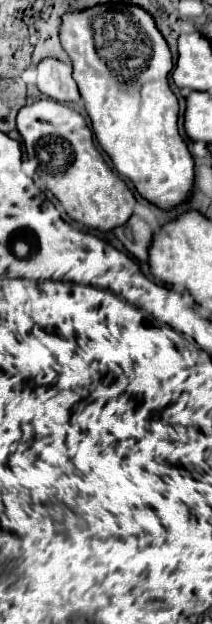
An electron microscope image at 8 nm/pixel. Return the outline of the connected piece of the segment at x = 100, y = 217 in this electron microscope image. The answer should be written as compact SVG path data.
M41 99L23 107L17 115L17 131L23 139L27 157L37 163L37 175L59 199L65 213L97 231L111 231L133 215L135 197L125 181L105 163L93 143L87 121L63 103Z

